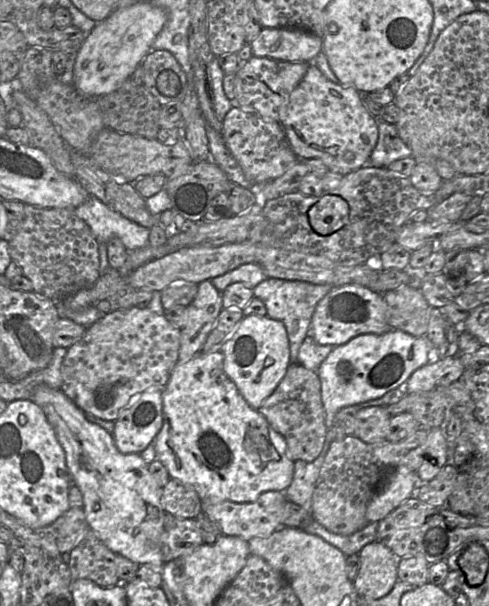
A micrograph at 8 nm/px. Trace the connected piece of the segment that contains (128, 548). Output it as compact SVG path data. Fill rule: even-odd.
M39 385L31 400L44 411L65 452L69 474L83 495L89 528L115 553L140 565L162 567L165 563L161 549L165 515L163 487L150 474L141 455L121 453L113 435L89 422L85 413L61 389Z

